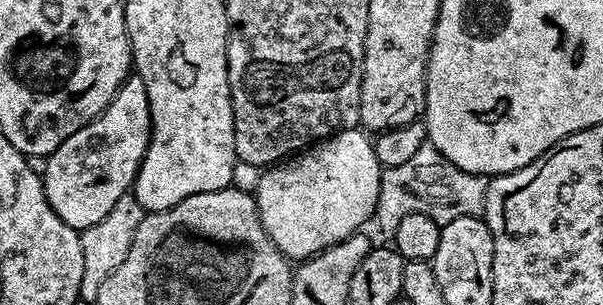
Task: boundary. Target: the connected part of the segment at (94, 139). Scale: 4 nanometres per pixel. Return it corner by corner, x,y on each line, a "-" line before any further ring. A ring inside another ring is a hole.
131,75
121,84
101,116
79,127
75,135
44,158
45,194
55,215
78,231
99,223
99,219
119,203
122,195
132,190
152,131
147,87
141,77

